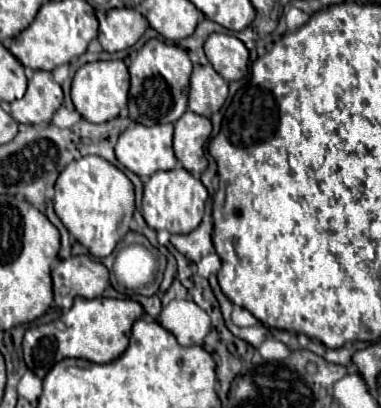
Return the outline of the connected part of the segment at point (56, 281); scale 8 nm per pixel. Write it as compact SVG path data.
M71 256L57 260L51 276L55 304L69 310L75 296L99 298L109 280L109 270L89 256Z

